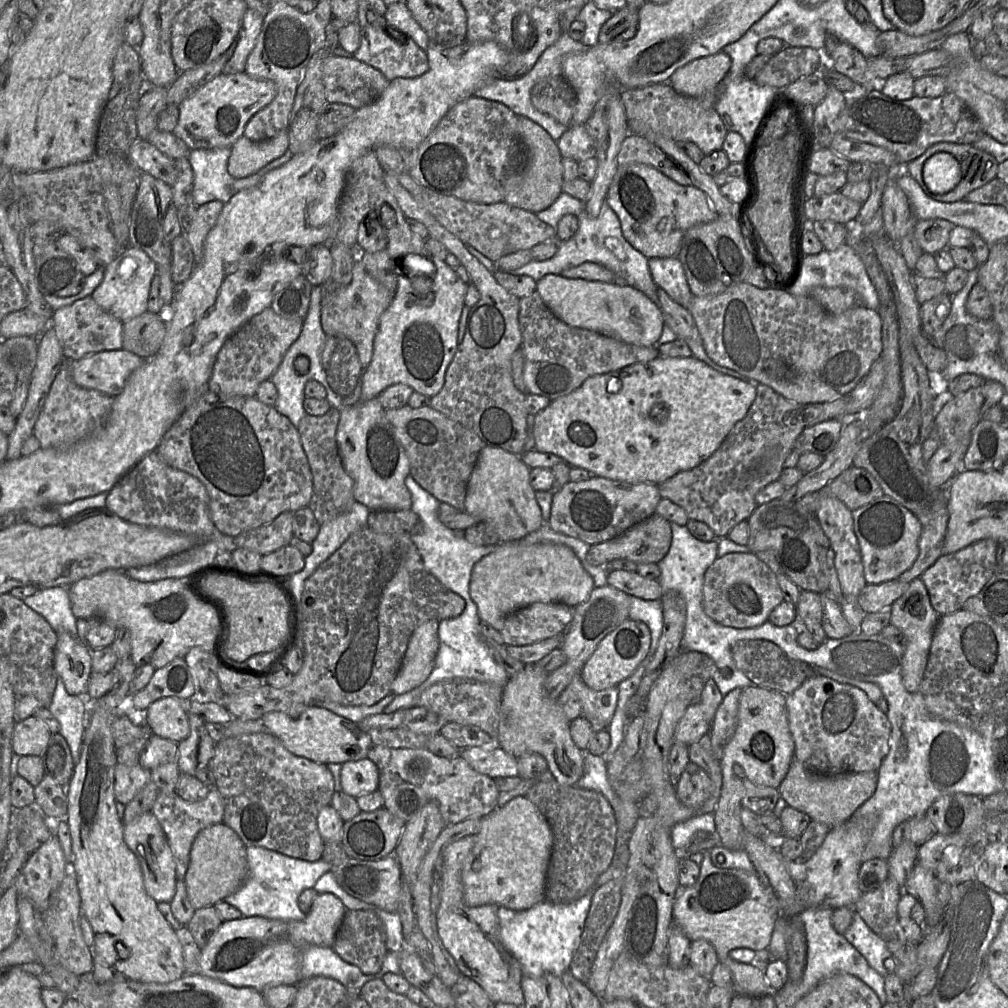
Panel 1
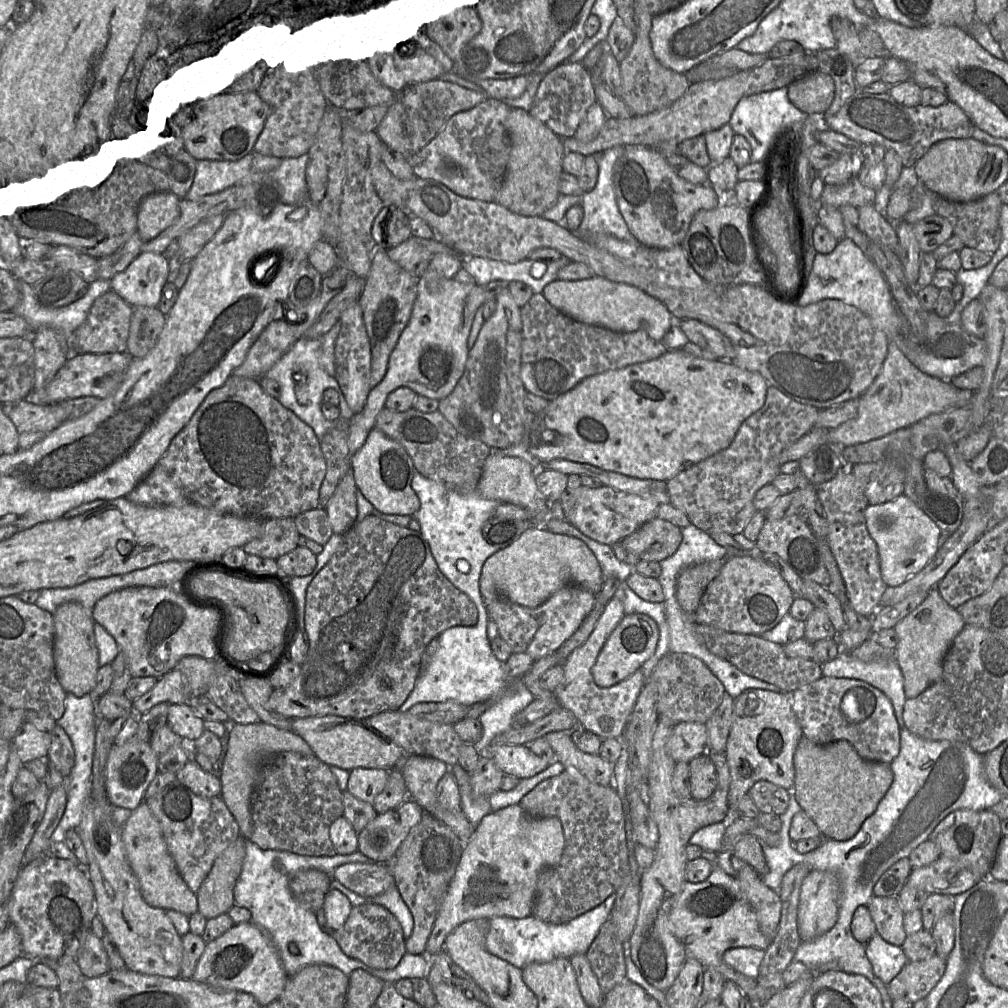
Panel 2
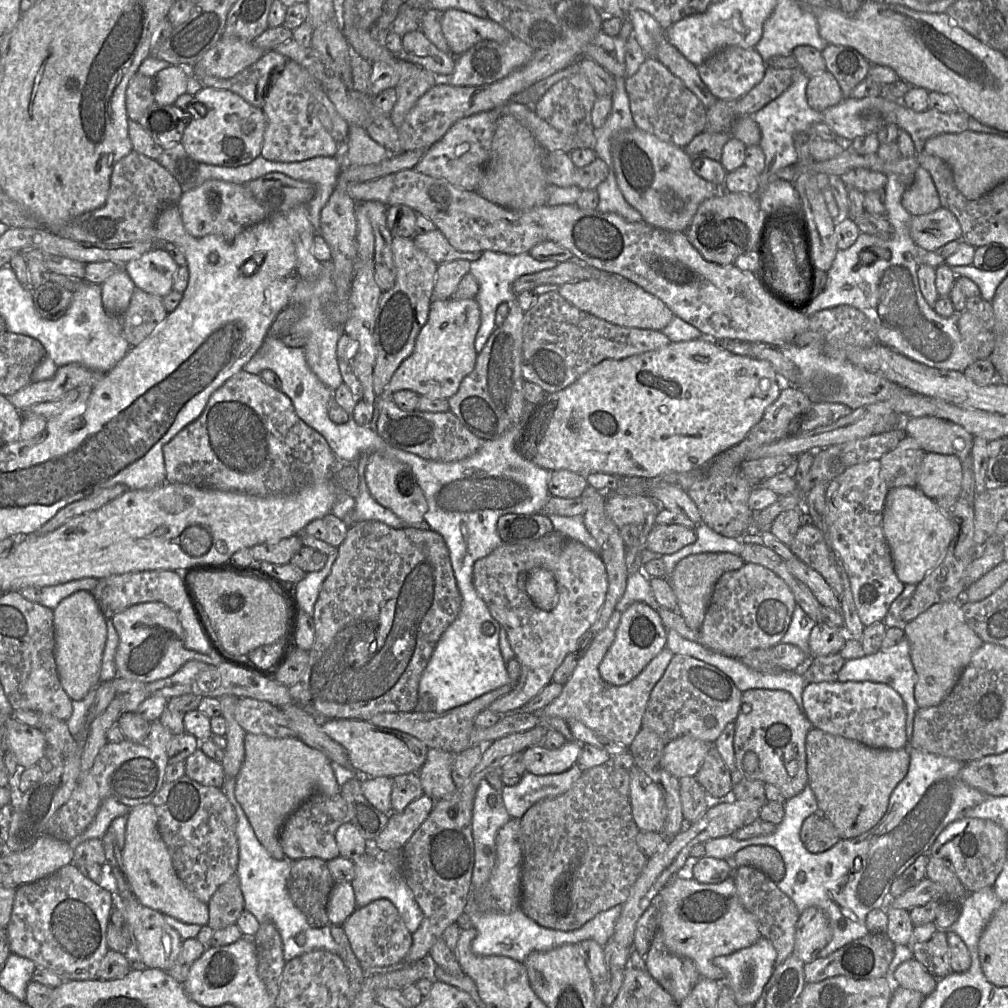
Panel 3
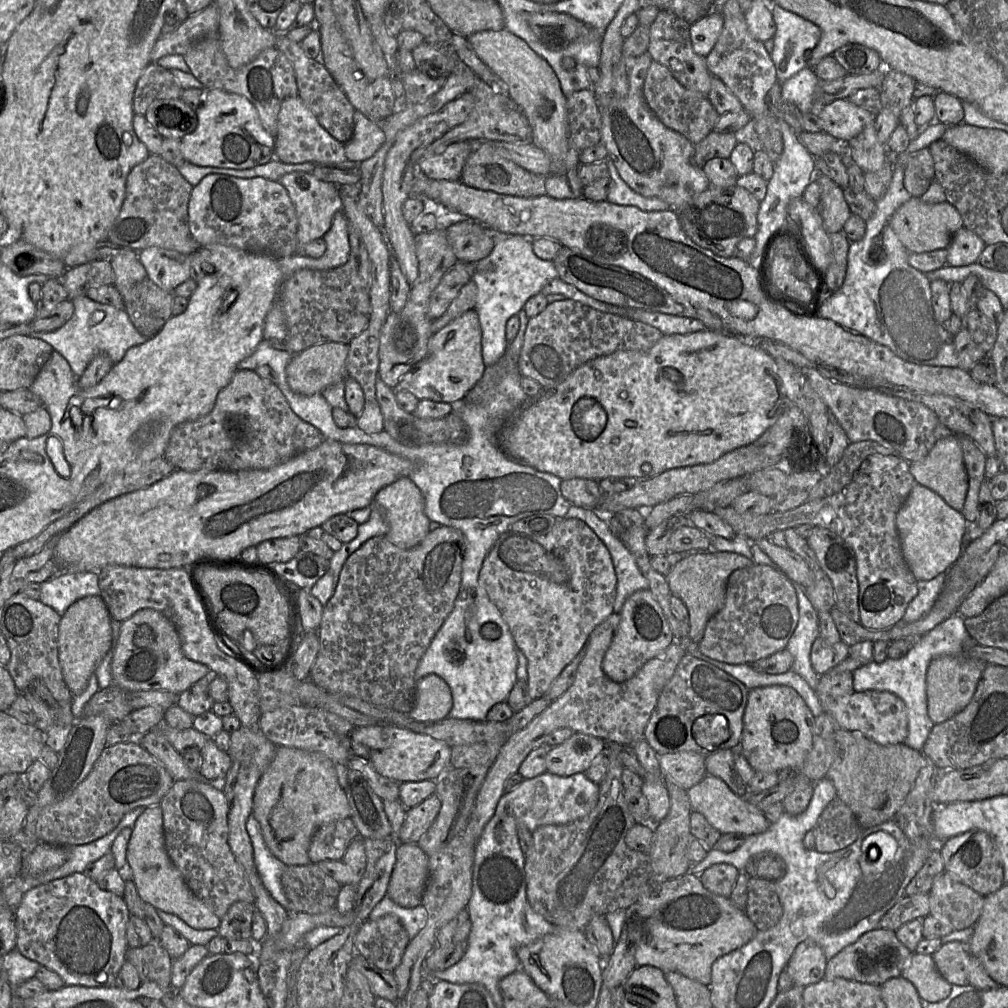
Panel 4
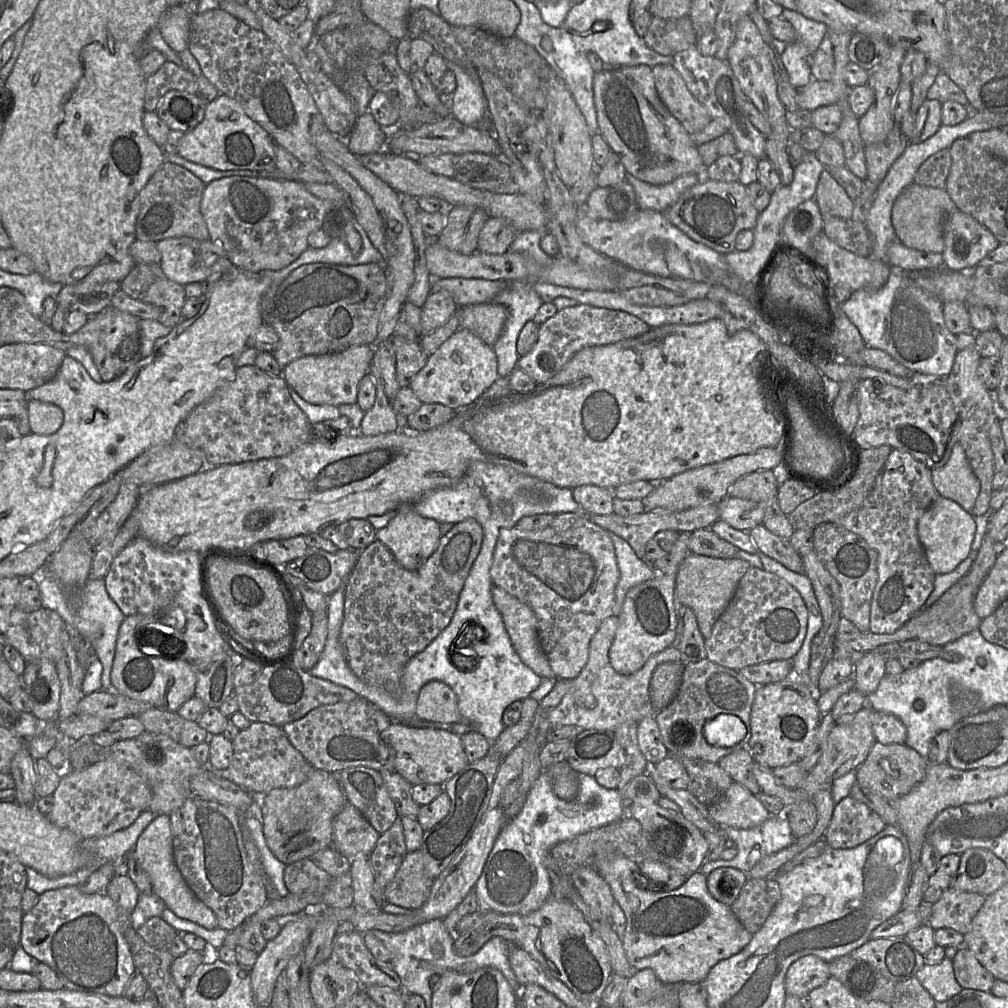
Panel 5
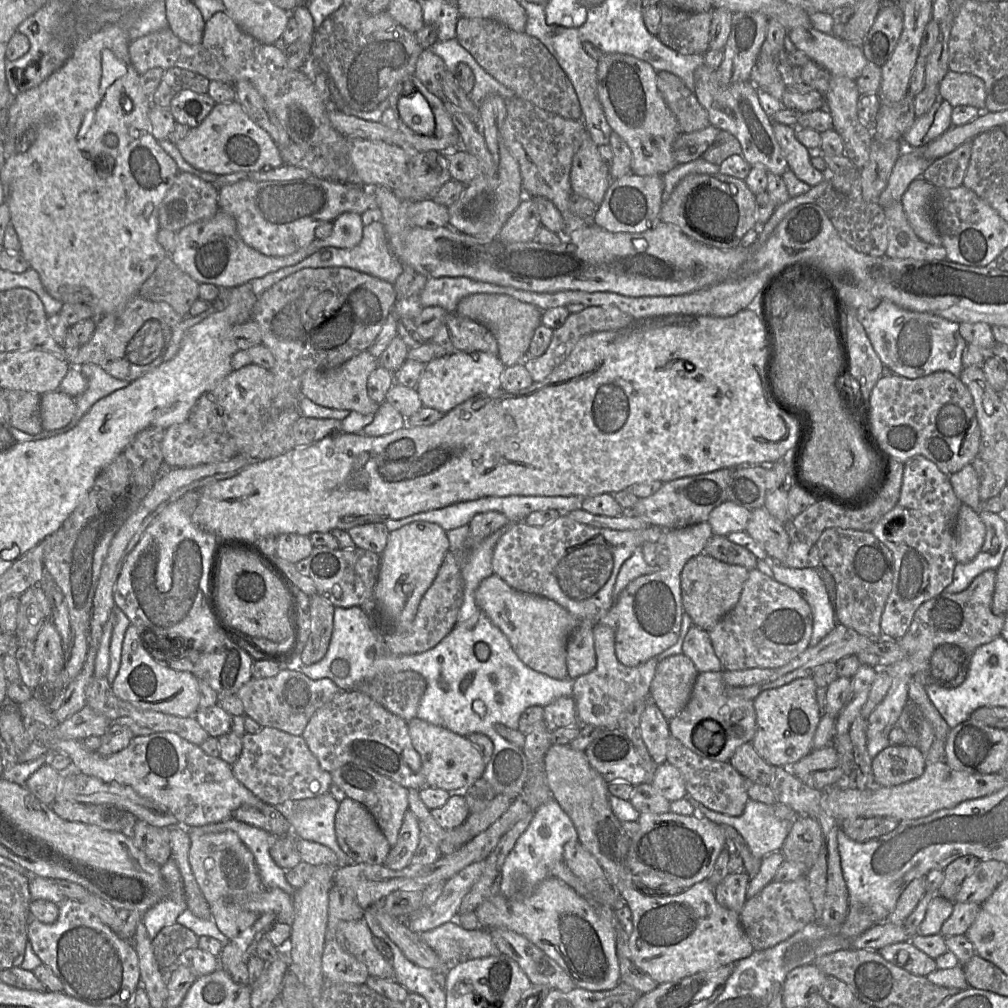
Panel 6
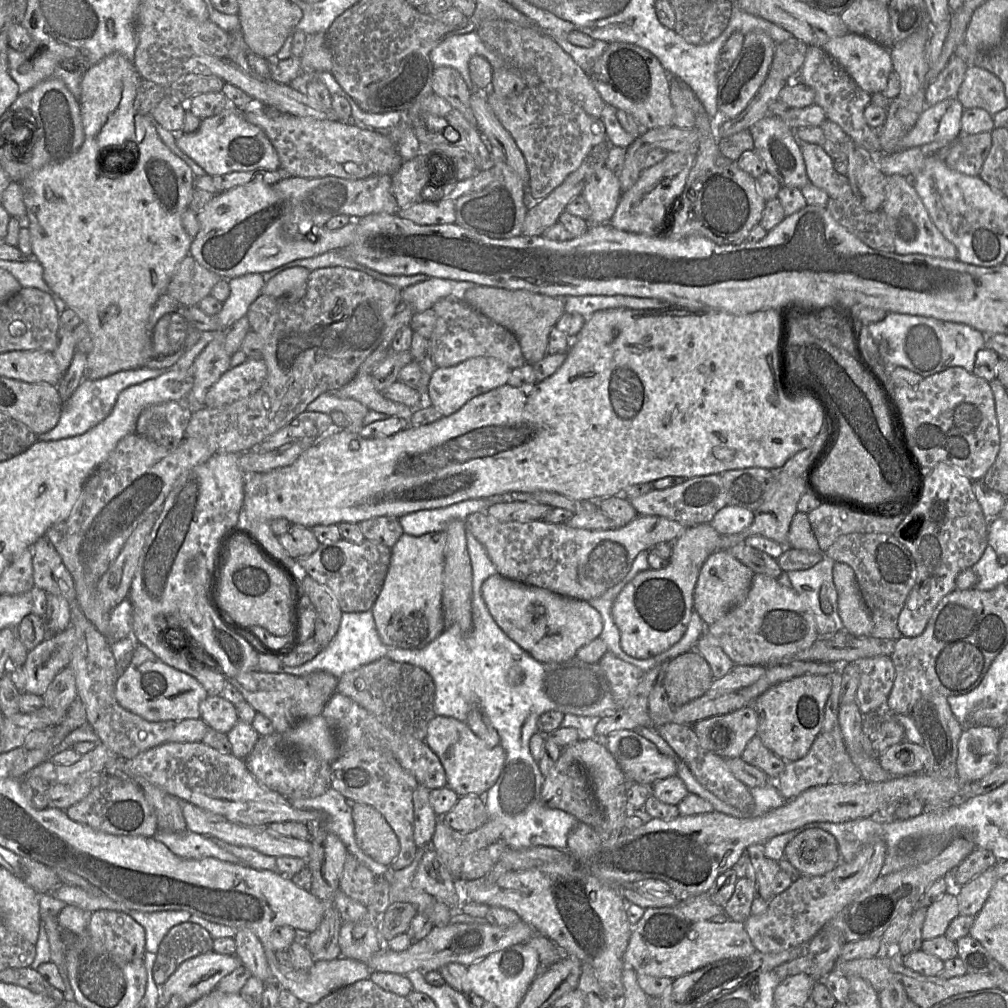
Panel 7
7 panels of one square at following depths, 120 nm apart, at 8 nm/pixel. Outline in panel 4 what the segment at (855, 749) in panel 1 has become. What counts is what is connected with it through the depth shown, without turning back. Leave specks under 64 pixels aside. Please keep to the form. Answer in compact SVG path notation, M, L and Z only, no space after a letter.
M854 691L837 698L818 696L822 710L831 716L837 727L858 731L866 738L882 745L904 743L908 734L907 711L904 702L887 691Z

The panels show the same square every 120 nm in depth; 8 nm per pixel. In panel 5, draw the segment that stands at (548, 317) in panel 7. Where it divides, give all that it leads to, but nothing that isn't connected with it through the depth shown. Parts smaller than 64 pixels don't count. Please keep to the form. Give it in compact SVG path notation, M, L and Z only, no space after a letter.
M492 301L471 304L458 310L459 326L493 347L509 317L508 309Z

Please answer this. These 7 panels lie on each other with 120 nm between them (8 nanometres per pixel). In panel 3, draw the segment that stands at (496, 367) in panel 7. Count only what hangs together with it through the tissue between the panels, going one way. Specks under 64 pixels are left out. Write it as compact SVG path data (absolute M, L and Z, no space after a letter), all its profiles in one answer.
M475 298L432 300L427 322L422 327L412 354L394 372L385 387L386 395L411 390L431 399L448 399L476 364L475 338L481 323L480 306Z

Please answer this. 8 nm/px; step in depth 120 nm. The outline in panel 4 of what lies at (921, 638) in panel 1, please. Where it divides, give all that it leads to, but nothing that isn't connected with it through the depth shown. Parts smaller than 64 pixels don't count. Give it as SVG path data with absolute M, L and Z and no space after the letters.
M966 655L939 656L930 661L926 672L927 712L934 724L948 720L969 704L986 665Z

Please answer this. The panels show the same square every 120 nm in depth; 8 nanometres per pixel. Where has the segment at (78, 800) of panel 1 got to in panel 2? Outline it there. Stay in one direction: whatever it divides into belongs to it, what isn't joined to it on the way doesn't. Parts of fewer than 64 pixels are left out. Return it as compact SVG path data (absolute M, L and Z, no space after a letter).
M92 790L86 799L81 821L75 828L86 851L84 869L94 888L96 915L101 919L105 933L113 939L127 969L146 975L177 978L183 958L182 938L165 910L144 900L128 861L122 828L113 820L113 807L106 791L105 796L99 797Z

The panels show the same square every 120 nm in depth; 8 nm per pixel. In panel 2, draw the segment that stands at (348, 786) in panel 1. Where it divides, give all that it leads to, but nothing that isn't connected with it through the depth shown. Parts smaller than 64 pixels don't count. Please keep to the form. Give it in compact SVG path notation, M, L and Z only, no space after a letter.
M355 768L350 771L347 791L357 799L372 805L375 797L385 788L389 771L376 768Z

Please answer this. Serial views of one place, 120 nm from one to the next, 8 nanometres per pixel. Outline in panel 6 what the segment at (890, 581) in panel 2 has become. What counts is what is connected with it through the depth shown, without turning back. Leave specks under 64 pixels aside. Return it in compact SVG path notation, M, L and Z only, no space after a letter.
M962 504L954 524L953 555L957 564L966 564L980 551L986 528L978 513Z

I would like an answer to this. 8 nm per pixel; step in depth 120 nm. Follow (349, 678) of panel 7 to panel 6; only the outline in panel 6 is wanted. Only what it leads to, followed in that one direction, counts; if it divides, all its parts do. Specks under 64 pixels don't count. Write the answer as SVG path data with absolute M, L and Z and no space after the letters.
M415 671L390 672L362 682L356 689L406 723L416 718L426 691L425 678Z

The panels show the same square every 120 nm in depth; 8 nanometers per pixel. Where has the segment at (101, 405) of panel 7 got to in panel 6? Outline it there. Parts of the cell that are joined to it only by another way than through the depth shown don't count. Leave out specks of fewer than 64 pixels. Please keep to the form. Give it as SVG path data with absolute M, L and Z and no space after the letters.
M84 363L78 368L80 368L84 376L88 379L88 384L85 392L75 398L76 412L72 421L64 428L53 431L42 431L36 435L30 435L14 427L10 427L12 434L16 437L18 442L43 439L69 431L98 400L126 387L131 382L114 378L103 368L93 363Z

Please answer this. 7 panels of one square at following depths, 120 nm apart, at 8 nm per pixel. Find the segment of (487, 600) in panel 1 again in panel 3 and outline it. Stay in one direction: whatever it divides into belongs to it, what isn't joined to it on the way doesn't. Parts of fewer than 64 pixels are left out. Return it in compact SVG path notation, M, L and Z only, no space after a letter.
M543 568L532 569L526 577L525 590L536 607L551 611L557 604L557 585L554 575Z

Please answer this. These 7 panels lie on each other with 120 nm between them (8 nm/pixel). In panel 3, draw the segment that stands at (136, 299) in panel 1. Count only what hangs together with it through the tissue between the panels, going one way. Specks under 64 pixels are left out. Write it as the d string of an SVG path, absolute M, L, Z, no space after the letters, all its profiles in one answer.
M155 247L122 266L136 288L161 298L173 289L179 267L163 247Z

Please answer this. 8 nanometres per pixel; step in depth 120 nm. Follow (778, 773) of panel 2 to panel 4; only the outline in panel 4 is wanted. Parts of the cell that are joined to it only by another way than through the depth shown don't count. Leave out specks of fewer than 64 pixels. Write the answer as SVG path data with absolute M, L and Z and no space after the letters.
M772 685L749 690L739 743L741 755L747 760L755 773L788 770L797 773L794 777L792 791L782 801L784 811L794 816L806 810L813 794L813 783L803 775L802 768L812 748L814 722L815 718L807 704L793 688L783 685Z

